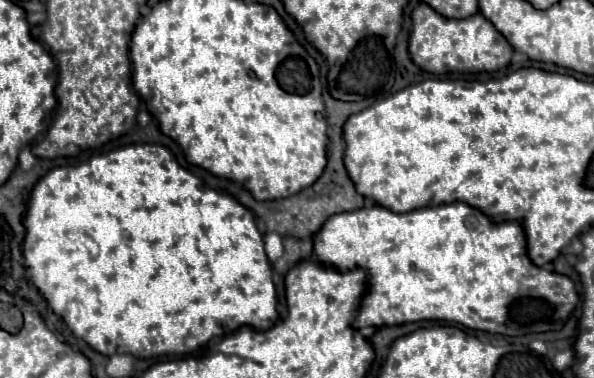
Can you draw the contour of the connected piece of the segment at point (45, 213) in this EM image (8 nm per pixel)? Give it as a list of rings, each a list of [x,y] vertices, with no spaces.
[[[130,145],[130,147],[124,147],[124,149],[118,149],[118,151],[110,151],[110,153],[104,153],[104,155],[96,155],[96,157],[90,157],[88,161],[76,165],[76,167],[56,167],[52,169],[48,175],[44,175],[32,189],[32,195],[30,195],[30,203],[28,203],[28,209],[24,219],[22,219],[24,227],[26,227],[26,237],[24,237],[24,243],[22,243],[22,255],[24,255],[24,267],[28,269],[30,273],[30,283],[42,293],[42,297],[48,301],[50,309],[60,315],[64,319],[64,323],[68,325],[68,329],[72,331],[74,337],[78,339],[84,339],[92,349],[96,349],[98,353],[102,355],[134,355],[138,359],[148,359],[148,357],[158,357],[158,355],[172,355],[172,353],[180,353],[180,355],[188,355],[188,353],[194,353],[198,351],[200,347],[204,347],[210,339],[214,337],[226,337],[228,333],[234,333],[238,331],[240,327],[252,327],[256,331],[268,331],[276,321],[278,321],[278,311],[276,311],[276,289],[274,289],[274,283],[272,283],[272,269],[270,269],[270,263],[266,259],[266,253],[264,253],[264,241],[262,241],[262,235],[260,231],[256,229],[256,223],[254,223],[254,215],[250,209],[242,207],[238,201],[234,201],[230,195],[222,195],[218,191],[212,191],[212,189],[204,189],[204,185],[200,183],[200,179],[196,175],[192,175],[190,171],[182,169],[176,161],[174,161],[174,155],[162,147],[162,145]]]

